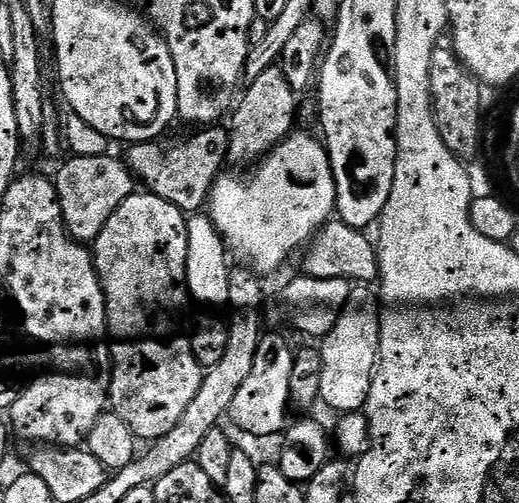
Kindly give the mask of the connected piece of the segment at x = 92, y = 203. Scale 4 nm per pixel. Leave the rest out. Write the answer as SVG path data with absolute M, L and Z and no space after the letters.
M115 154L85 158L71 156L53 176L55 189L61 202L63 224L69 235L80 242L93 242L101 234L105 222L113 218L117 206L125 202L125 198L134 196L137 191L137 180L130 168Z

